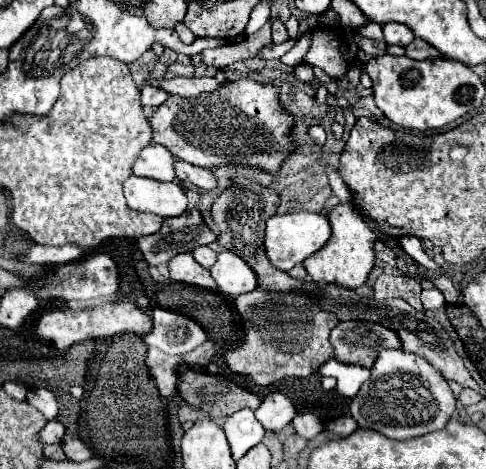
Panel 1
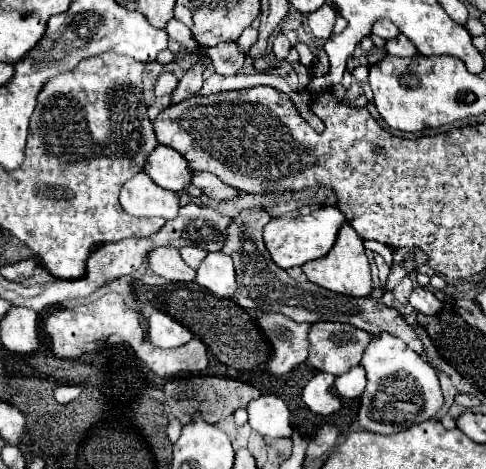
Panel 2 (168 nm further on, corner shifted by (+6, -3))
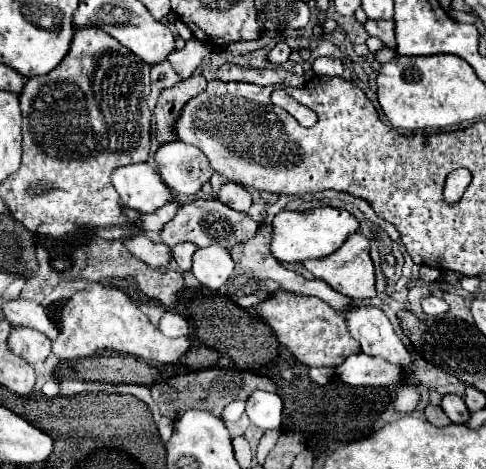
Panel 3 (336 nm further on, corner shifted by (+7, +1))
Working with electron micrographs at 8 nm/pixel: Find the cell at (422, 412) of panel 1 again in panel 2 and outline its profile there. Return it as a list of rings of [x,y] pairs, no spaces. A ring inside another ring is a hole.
[[[386,332],[372,336],[360,364],[366,366],[368,386],[362,394],[358,422],[366,430],[376,434],[396,434],[414,424],[436,418],[436,412],[444,402],[436,370],[426,364],[420,354],[410,350],[406,342]]]

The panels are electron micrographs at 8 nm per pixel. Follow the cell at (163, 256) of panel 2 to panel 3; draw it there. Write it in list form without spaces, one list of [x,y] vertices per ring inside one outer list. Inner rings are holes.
[[[135,236],[127,240],[127,250],[137,256],[141,262],[145,262],[151,268],[167,268],[171,262],[171,248],[165,244],[155,244],[147,240],[145,236]]]

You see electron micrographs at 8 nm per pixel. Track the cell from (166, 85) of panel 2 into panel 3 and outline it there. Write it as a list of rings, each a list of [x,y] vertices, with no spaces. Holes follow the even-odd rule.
[[[191,38],[183,50],[173,50],[167,56],[167,62],[173,66],[175,74],[181,76],[183,80],[193,74],[193,70],[203,62],[203,58],[211,54],[211,48],[205,46],[203,42],[197,42],[197,38]]]

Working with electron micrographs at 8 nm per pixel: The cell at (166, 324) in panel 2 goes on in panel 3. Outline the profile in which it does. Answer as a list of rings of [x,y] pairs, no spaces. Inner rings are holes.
[[[167,310],[161,320],[159,320],[159,330],[167,336],[167,338],[179,338],[185,336],[189,332],[189,326],[185,322],[185,318],[181,318],[177,312]]]

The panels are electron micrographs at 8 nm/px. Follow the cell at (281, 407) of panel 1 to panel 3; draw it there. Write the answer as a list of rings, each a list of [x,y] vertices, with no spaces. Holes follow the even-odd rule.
[[[253,392],[247,400],[245,412],[261,430],[279,430],[283,418],[283,400],[273,392]]]

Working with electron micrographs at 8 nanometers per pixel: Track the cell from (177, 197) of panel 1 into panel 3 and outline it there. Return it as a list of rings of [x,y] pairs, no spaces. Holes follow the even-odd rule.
[[[131,164],[113,170],[111,182],[119,192],[123,206],[139,214],[153,214],[173,202],[173,192],[165,186],[151,164]]]

